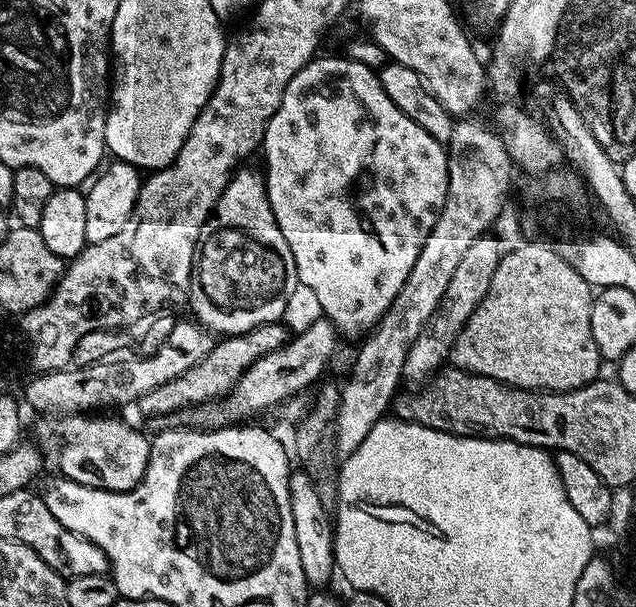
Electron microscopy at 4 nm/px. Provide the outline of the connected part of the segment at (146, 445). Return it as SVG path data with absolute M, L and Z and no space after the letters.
M43 415L38 418L35 433L42 443L49 443L55 449L58 472L82 485L109 491L129 491L141 483L149 467L151 437L141 430L118 421L111 415Z

